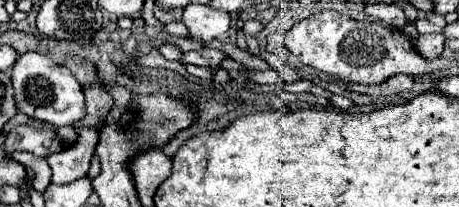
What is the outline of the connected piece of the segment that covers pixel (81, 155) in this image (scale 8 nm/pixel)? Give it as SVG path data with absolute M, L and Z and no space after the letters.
M79 128L77 132L79 140L75 146L47 156L47 162L53 170L51 182L55 184L71 184L83 178L89 170L89 162L97 144L97 128Z

